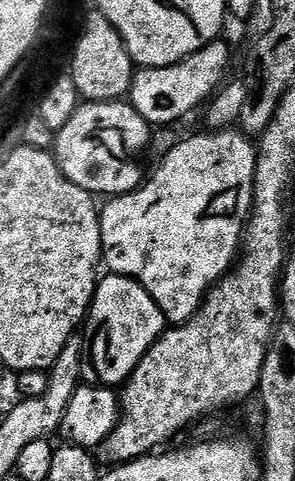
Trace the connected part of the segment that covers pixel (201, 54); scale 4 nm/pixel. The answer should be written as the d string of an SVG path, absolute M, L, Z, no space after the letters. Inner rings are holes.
M218 40L199 48L191 56L170 66L151 66L134 73L133 83L127 95L129 105L143 116L150 127L169 126L180 118L188 116L192 110L200 111L209 99L217 93L226 81L225 69L229 66L229 46L225 40Z

